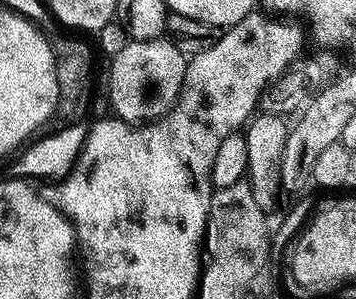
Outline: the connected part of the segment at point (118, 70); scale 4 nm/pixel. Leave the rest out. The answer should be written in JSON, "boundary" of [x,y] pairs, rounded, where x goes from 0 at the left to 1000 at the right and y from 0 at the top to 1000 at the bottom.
{"boundary":[[[362,130],[303,227],[303,334],[329,391],[368,415],[424,408],[461,388],[494,348],[511,301],[528,201],[480,130]]]}

